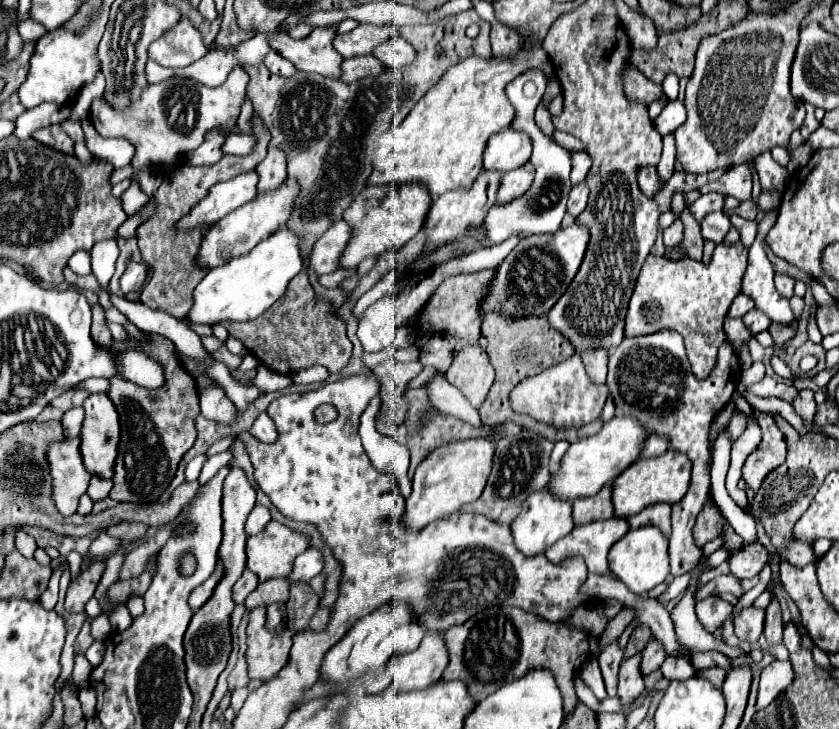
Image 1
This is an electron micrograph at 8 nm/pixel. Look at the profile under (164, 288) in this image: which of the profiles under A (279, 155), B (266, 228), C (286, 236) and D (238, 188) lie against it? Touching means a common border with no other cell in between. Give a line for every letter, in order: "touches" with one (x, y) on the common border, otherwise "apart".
A: touches (263, 158)
B: touches (199, 250)
C: touches (192, 295)
D: touches (201, 200)

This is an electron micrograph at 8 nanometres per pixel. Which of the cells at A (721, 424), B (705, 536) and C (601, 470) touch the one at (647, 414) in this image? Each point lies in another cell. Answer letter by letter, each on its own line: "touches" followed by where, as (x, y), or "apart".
A: touches (713, 421)
B: touches (694, 523)
C: touches (637, 419)

